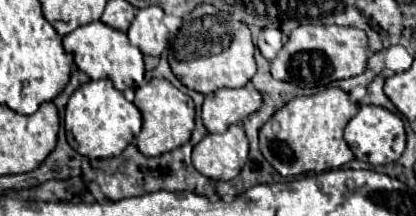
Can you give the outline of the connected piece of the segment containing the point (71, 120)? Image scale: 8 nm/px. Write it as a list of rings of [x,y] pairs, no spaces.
[[[90,80],[82,84],[68,100],[64,117],[65,129],[72,132],[78,142],[78,154],[86,158],[112,158],[120,156],[122,150],[138,136],[142,126],[140,110],[124,98],[114,84],[104,80]]]

